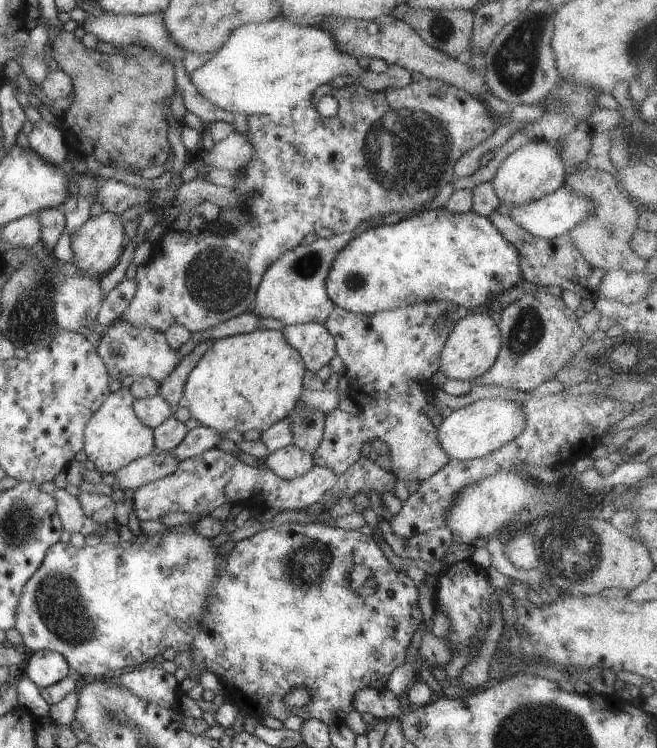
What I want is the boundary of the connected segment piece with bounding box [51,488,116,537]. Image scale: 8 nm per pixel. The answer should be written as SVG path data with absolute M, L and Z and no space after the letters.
M55 488L51 496L55 498L57 506L57 516L61 520L61 526L63 530L67 532L79 532L84 537L89 534L97 534L100 536L101 532L105 532L107 529L115 529L116 522L107 522L107 524L99 524L99 522L93 522L91 518L87 518L79 506L79 501L69 495L65 489Z

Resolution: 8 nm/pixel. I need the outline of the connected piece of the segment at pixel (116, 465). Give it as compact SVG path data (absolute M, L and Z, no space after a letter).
M127 387L109 393L105 402L93 413L84 428L83 452L88 465L100 473L113 474L129 462L149 454L153 450L152 428L145 426L132 409L133 396Z

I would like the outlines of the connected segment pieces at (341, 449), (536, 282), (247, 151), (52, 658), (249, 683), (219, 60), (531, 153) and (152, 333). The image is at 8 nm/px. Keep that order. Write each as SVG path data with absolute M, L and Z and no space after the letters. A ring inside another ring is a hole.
M439 300L390 308L367 316L339 307L329 312L322 325L333 337L335 352L345 366L346 385L353 390L350 398L359 412L352 415L335 408L326 413L323 438L312 452L313 465L341 474L357 462L362 446L375 439L387 444L391 473L405 483L423 481L449 462L437 442L435 427L429 422L425 408L429 394L437 388L429 381L439 370L439 354L462 313L462 309Z
M494 211L487 217L505 240L511 242L517 250L521 260L522 282L527 287L545 290L548 286L558 286L561 291L575 292L592 302L599 298L599 284L606 272L587 264L572 248L566 235L545 239L531 235L509 218L500 216Z
M234 130L223 140L215 142L210 150L201 148L197 159L207 166L235 170L249 162L252 152L253 146L249 140Z
M47 649L30 652L21 668L26 677L39 688L57 684L70 674L63 656Z
M282 523L279 526L270 527L260 530L253 535L243 538L233 543L233 548L223 557L223 562L215 574L215 580L209 588L209 596L207 596L207 612L201 618L199 624L199 632L195 635L193 642L190 644L191 666L187 670L187 678L198 680L201 672L213 672L219 678L223 678L223 682L237 690L239 694L253 694L253 696L241 696L241 710L253 710L253 712L244 712L247 717L253 716L256 721L261 722L263 716L271 716L277 720L285 720L288 716L298 716L302 718L315 718L321 720L323 724L342 724L345 716L353 711L353 696L357 690L369 686L375 690L383 690L386 688L387 680L391 672L401 666L405 660L405 649L409 646L411 636L423 624L421 611L417 606L417 588L405 572L400 568L394 567L383 556L378 545L373 541L371 535L365 536L358 530L342 530L338 527L323 526L321 523L299 524L299 523ZM353 566L365 566L373 572L375 578L375 590L371 596L355 596L351 594L351 590L345 584L345 578L349 574L349 570ZM293 688L305 688L311 694L311 700L307 706L301 708L285 706L283 698L289 690Z
M279 15L265 22L247 23L235 28L223 42L223 46L205 64L188 74L188 77L197 94L201 94L207 102L225 112L247 117L251 114L271 116L289 112L303 101L314 98L319 86L329 84L331 78L355 77L361 71L357 58L341 54L335 48L335 42L327 30L315 25L291 24Z
M546 141L525 142L515 152L509 154L500 163L495 175L490 180L499 203L524 205L547 194L552 194L562 186L568 169L560 158L559 150L549 146Z
M117 319L111 322L111 326L100 330L100 337L96 351L111 379L121 381L126 376L149 377L159 384L180 360L177 351L169 348L164 332L151 328L135 328Z

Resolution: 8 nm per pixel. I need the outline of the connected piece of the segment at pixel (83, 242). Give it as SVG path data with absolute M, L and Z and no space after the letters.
M103 211L98 216L90 216L69 236L73 264L82 272L97 274L99 278L113 269L118 263L127 241L123 226L124 222L115 213Z

